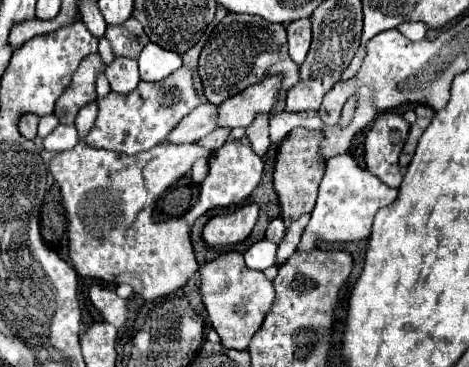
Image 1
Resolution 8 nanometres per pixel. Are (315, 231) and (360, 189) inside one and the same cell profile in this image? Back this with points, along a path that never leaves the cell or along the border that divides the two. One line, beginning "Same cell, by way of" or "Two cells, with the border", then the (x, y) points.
Same cell, by way of (341, 212)

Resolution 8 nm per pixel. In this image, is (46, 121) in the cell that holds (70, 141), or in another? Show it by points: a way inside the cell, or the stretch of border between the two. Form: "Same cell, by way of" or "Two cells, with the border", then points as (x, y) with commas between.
Two cells, with the border (44, 139), (46, 138), (46, 136), (49, 136), (61, 123)

